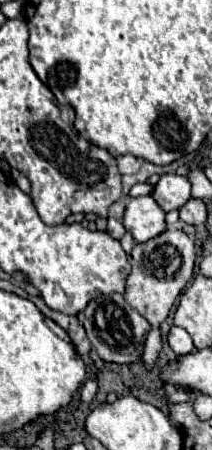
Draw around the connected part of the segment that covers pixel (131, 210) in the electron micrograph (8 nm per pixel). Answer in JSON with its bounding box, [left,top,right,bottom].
[122,195,166,243]

